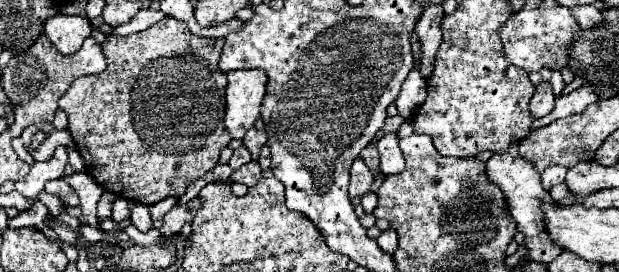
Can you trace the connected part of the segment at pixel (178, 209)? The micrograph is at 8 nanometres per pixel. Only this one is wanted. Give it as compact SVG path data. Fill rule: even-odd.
M198 197L192 199L192 201L188 201L186 205L176 205L176 207L172 207L172 209L166 213L166 217L164 217L164 227L160 229L160 233L164 233L164 239L172 239L174 235L178 235L186 223L192 223L194 215L196 215L200 209L202 209L202 203L200 203Z

